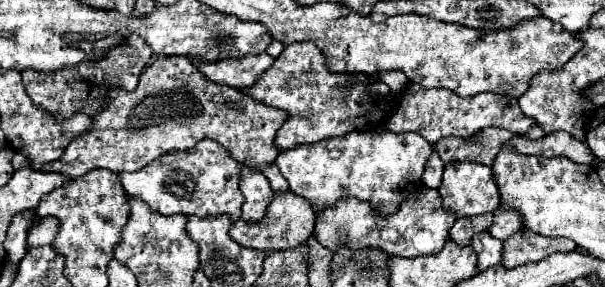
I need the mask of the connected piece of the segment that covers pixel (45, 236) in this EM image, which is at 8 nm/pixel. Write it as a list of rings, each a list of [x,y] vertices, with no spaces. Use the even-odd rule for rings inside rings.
[[[42,218],[40,222],[36,222],[36,224],[28,230],[26,248],[50,244],[50,242],[56,238],[56,234],[58,234],[58,220],[54,220],[54,218]]]

